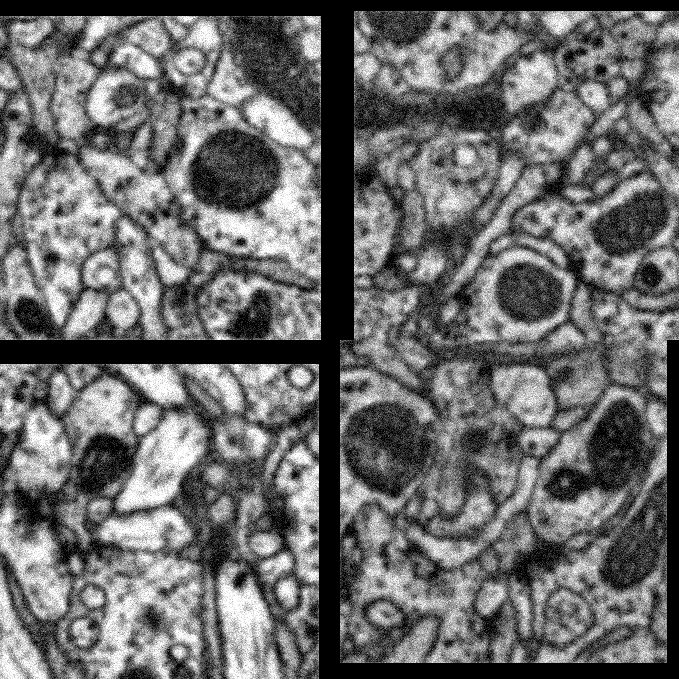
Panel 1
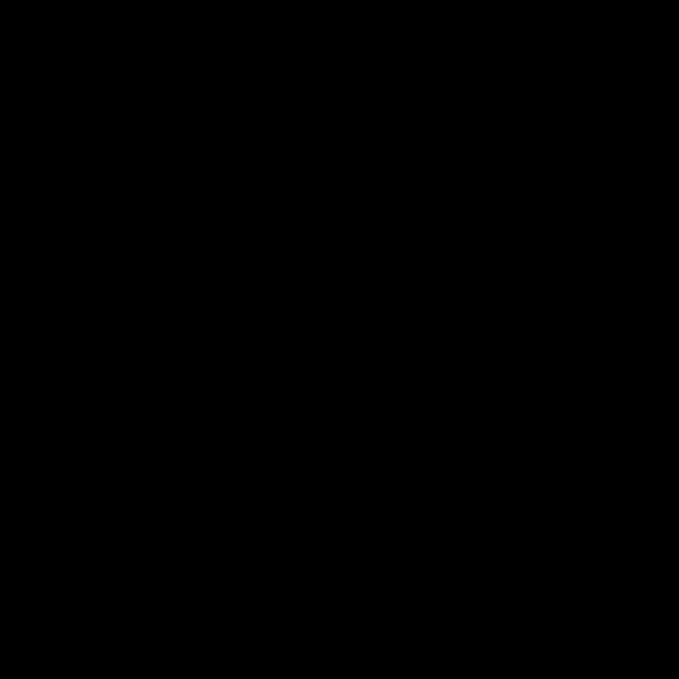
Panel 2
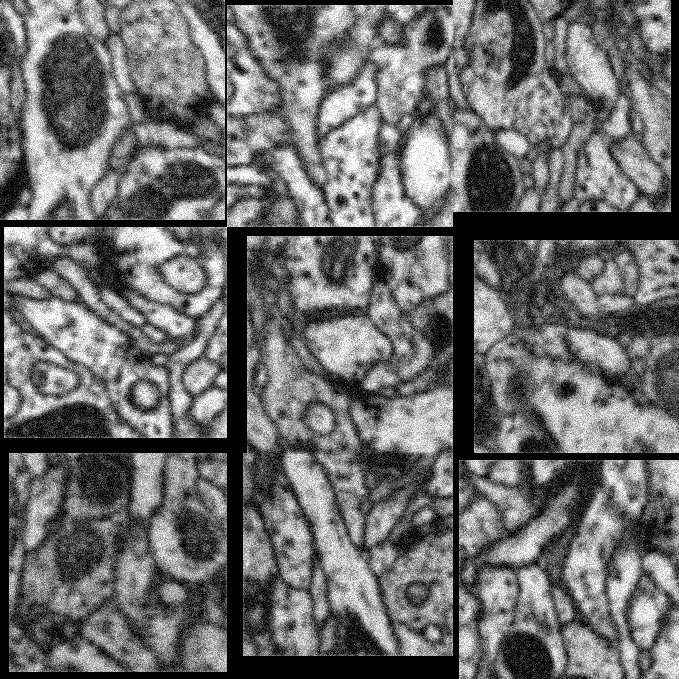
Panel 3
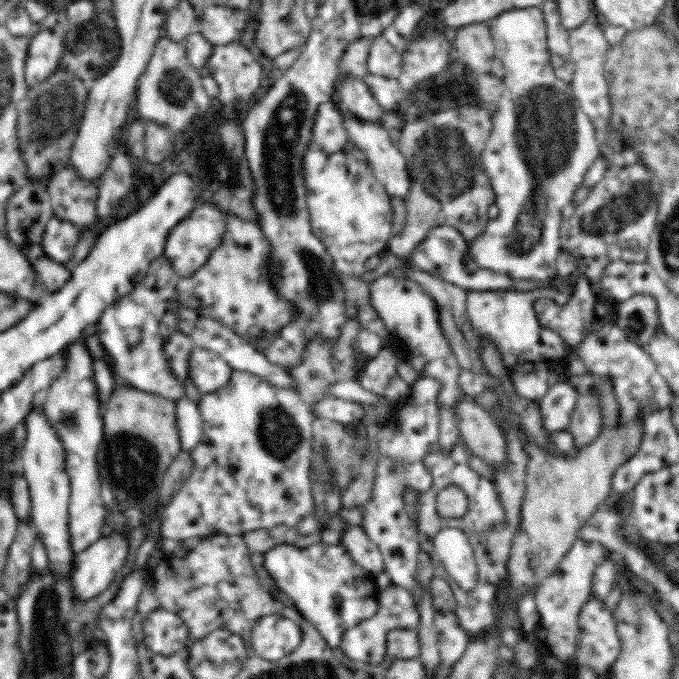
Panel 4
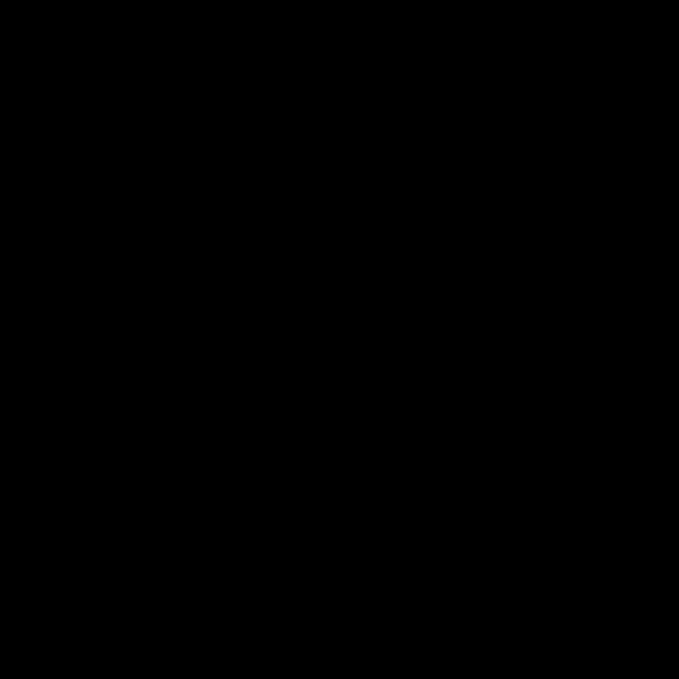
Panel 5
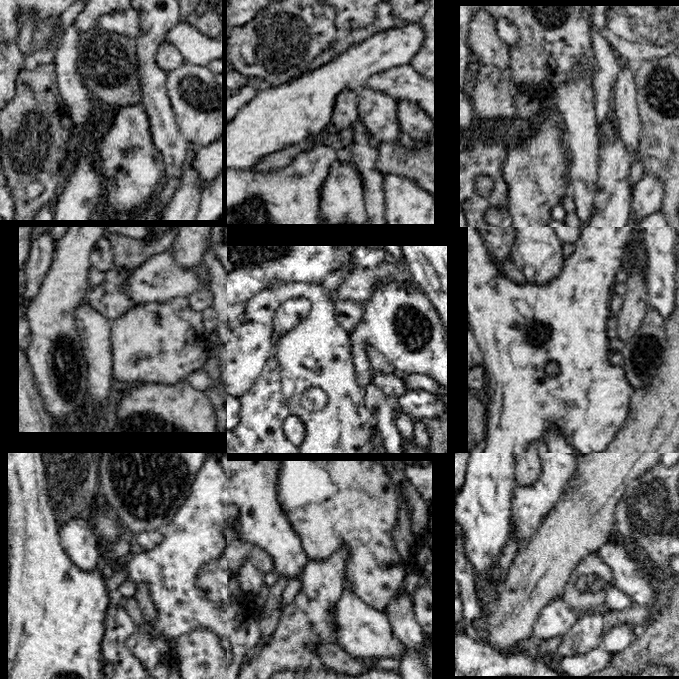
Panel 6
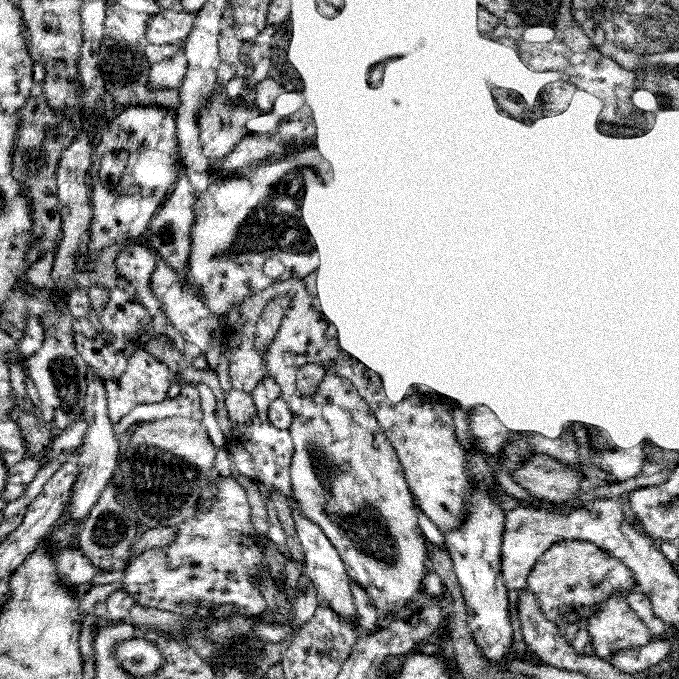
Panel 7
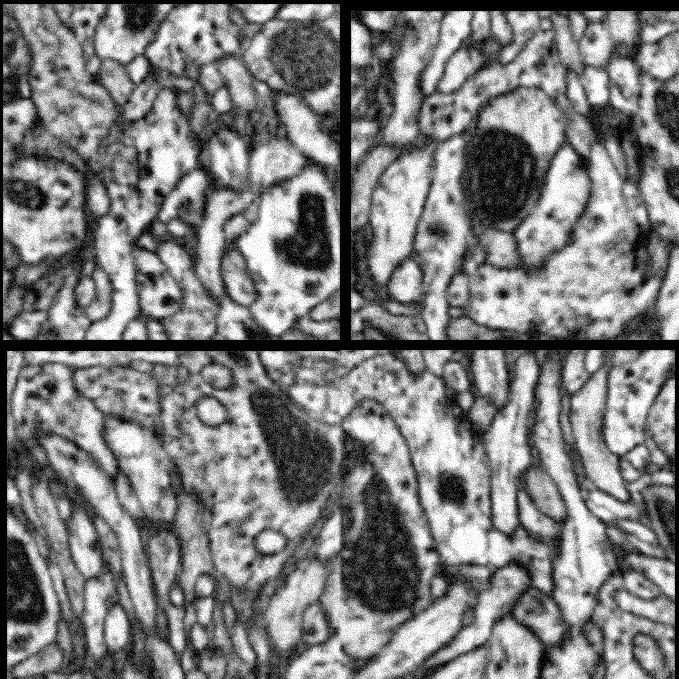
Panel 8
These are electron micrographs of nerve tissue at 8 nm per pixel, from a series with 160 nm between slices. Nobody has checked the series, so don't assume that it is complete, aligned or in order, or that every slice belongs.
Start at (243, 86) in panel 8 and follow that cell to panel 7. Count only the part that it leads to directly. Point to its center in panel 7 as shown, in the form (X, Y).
(230, 50)

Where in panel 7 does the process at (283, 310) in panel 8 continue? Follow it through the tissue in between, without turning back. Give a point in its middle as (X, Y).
(259, 225)

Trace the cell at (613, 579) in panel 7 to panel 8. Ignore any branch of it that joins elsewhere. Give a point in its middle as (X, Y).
(453, 465)

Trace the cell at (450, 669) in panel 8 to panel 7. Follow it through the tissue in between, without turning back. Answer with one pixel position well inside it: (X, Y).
(428, 678)

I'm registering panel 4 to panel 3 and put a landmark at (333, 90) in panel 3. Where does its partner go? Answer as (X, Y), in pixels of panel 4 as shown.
(541, 539)

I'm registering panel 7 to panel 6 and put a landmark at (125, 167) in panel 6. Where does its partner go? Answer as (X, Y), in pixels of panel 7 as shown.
(125, 176)

